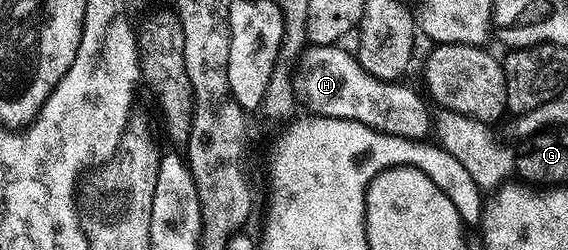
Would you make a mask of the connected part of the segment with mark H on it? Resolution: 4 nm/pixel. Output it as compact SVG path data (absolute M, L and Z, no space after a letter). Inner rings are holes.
M342 45L313 46L299 55L293 74L295 96L308 106L312 115L320 118L340 118L365 124L382 134L423 140L432 133L433 114L427 111L428 101L415 90L398 81L383 81L367 74L359 59Z

